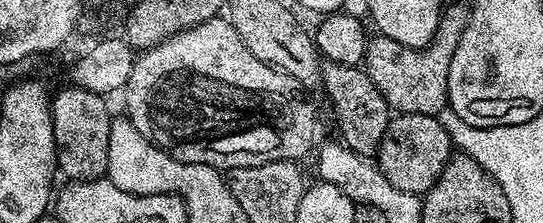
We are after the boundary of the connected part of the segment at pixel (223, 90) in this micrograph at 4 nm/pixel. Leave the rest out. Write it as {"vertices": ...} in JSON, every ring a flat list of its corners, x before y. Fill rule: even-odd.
{"vertices":[[223,17,209,19,204,23,197,24,196,27,177,32,163,43,157,44,156,47,144,50,134,60,132,73,130,73,125,86,126,93,127,111,125,111,125,115,137,129,137,133,141,133,149,142,166,151,168,155,172,155,177,161,213,165,220,169,252,167,254,163,269,163,273,159,299,161,302,160,302,155,308,154,307,156,310,156,317,143,315,130,319,127,319,119,315,116,315,107,311,104,310,97,307,96,310,94,293,77,289,77,285,72,278,71,276,67,270,67,265,61,253,57,253,53,249,53,249,49,245,49,241,37,237,37,237,33,232,29,230,22]]}

